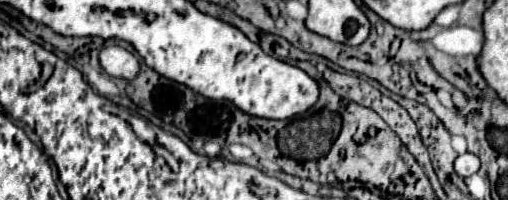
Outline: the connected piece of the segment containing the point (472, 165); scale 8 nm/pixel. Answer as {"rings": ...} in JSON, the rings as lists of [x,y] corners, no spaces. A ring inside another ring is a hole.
{"rings":[[[465,152],[465,154],[461,154],[461,156],[455,160],[455,172],[457,172],[461,178],[471,176],[471,174],[475,174],[477,170],[479,170],[479,158],[477,158],[475,154],[471,154],[471,152]]]}

